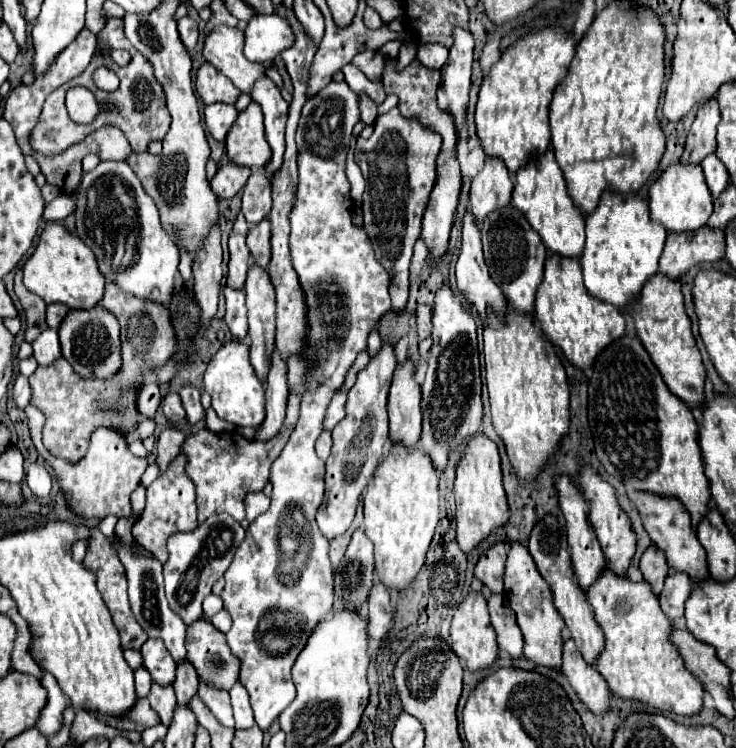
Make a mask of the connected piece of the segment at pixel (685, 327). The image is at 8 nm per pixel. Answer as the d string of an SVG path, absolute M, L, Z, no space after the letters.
M656 273L640 293L640 299L634 307L628 309L634 317L636 333L650 353L654 365L658 367L668 389L678 395L690 409L702 409L706 401L706 369L702 365L700 351L696 349L696 339L692 335L692 323L684 309L684 297L678 281L666 281L660 273Z

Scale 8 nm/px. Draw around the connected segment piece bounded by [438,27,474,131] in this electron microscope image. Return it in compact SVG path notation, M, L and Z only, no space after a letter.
M454 27L454 45L450 47L450 57L442 67L442 85L438 89L438 105L454 115L456 129L460 131L462 113L468 105L470 71L472 71L472 49L474 39L468 29Z

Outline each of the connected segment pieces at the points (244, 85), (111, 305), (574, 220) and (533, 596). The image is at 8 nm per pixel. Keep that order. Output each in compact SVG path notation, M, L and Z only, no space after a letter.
M218 25L204 41L204 59L222 71L242 93L250 93L254 83L266 77L266 69L272 67L272 61L254 63L248 61L242 53L244 33L236 27Z
M106 285L102 305L120 321L120 341L122 341L122 367L110 379L82 379L68 365L64 357L50 365L40 365L30 375L32 405L38 407L44 417L44 447L60 459L80 461L86 455L90 435L98 427L116 429L118 433L132 435L138 429L138 391L140 387L154 379L154 369L166 365L176 353L176 333L170 321L170 311L164 305L154 305L150 301L138 301L114 285Z
M550 149L546 155L538 157L528 167L524 167L516 173L512 205L528 219L530 227L540 235L544 247L550 253L580 259L580 255L584 251L584 217L572 205L568 191L566 191L566 181L562 177L562 171L558 169L558 163L554 161L554 153L550 153Z
M520 543L510 545L504 585L506 585L506 599L510 599L510 607L516 613L518 627L522 629L522 635L524 635L524 655L526 655L526 645L528 645L526 659L530 659L536 665L560 671L562 669L562 645L564 645L564 641L562 641L564 621L552 605L550 587L538 573L538 569L532 561L532 555Z

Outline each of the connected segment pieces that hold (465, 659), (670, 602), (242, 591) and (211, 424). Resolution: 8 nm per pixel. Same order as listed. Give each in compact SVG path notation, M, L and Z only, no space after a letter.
M470 591L470 595L460 603L460 607L454 613L452 627L450 627L450 639L452 639L452 651L458 655L458 659L464 663L468 671L482 671L488 669L496 657L498 657L498 643L496 643L496 633L494 627L490 625L490 615L486 601L482 593Z
M670 573L666 577L666 585L660 593L660 605L662 611L670 619L678 619L684 615L684 605L692 593L692 581L686 577L686 573Z
M342 81L330 83L322 93L308 99L296 131L298 143L298 173L300 185L296 193L296 203L290 213L290 249L292 249L292 265L298 271L300 285L306 293L306 301L310 305L310 349L302 357L288 359L288 385L290 391L302 395L300 405L300 419L290 435L288 445L280 453L280 457L272 463L270 469L270 483L274 485L272 491L272 505L270 509L256 517L248 531L242 545L236 549L234 559L224 573L226 585L222 591L224 609L232 615L232 627L226 633L228 647L240 657L240 683L246 687L250 695L250 703L254 709L254 719L262 731L266 731L272 721L294 701L296 689L290 679L290 669L304 649L308 637L312 635L314 627L324 619L330 617L334 611L334 591L332 591L332 563L328 557L328 539L320 533L316 525L316 511L324 499L324 475L326 467L324 461L318 459L314 451L314 443L322 433L322 419L324 411L334 397L338 385L342 385L346 371L354 363L358 351L366 347L368 333L376 327L382 313L390 309L390 295L388 283L390 277L386 269L376 261L370 239L366 237L364 229L352 225L352 199L350 199L350 183L344 173L344 161L352 137L352 127L360 119L358 111L358 95Z
M206 409L206 427L208 427L210 431L218 431L218 433L222 433L222 431L234 431L234 429L236 429L236 425L230 425L228 421L222 421L222 419L214 413L214 409Z

